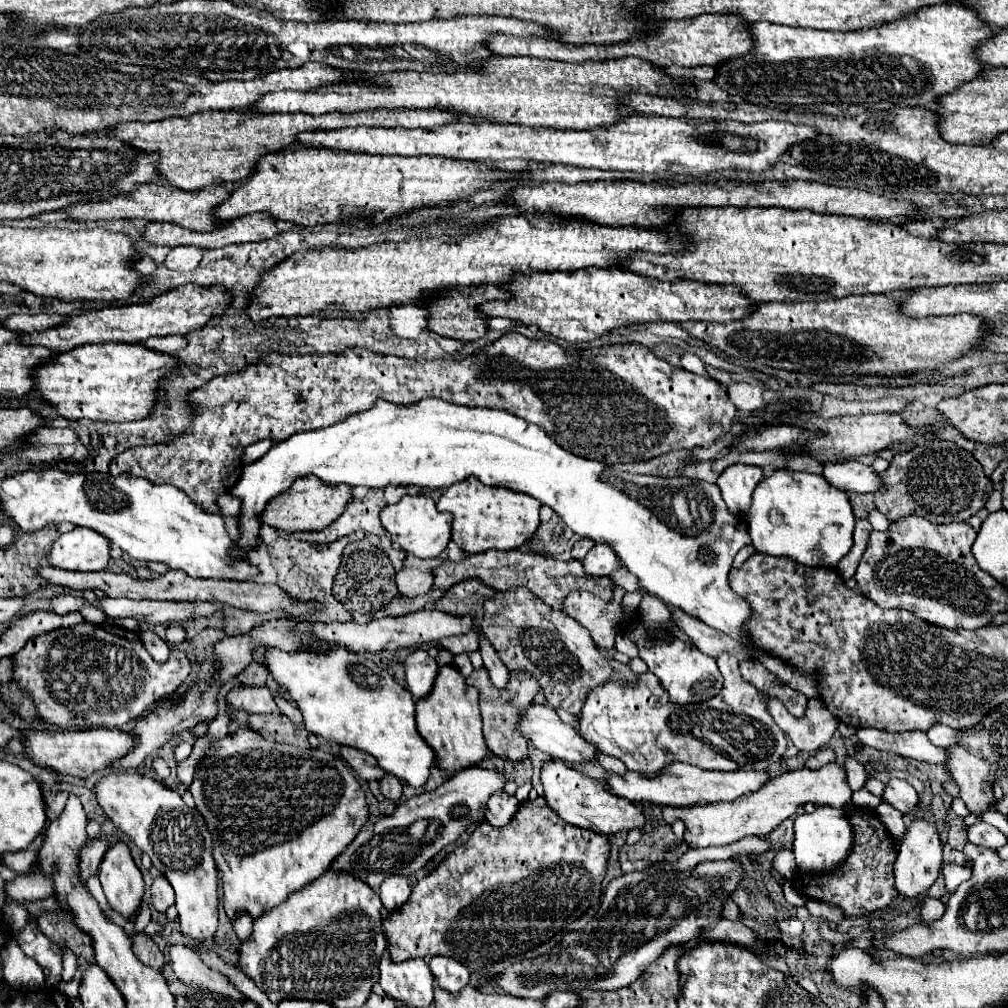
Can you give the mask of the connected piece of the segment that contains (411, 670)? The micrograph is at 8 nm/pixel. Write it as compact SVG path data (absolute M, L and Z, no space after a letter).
M418 648L406 658L406 684L416 702L432 692L436 676L438 664L434 658L428 656L426 650Z

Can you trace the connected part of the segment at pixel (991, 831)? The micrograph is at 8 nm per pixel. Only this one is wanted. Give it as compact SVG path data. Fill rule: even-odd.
M978 822L978 826L972 826L968 830L968 840L976 846L994 848L994 850L1006 846L1006 836L1000 830L996 830L994 826L986 824L986 822Z

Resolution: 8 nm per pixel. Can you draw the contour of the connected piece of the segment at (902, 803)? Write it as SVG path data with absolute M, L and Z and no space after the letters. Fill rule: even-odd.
M890 778L886 784L886 792L882 796L886 802L890 802L898 812L910 814L914 806L918 806L918 794L916 790L906 782L898 778Z

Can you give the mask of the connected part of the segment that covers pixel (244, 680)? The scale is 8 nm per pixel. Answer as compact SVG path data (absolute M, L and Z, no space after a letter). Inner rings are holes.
M250 662L238 676L238 684L240 686L266 686L266 668L260 662Z

